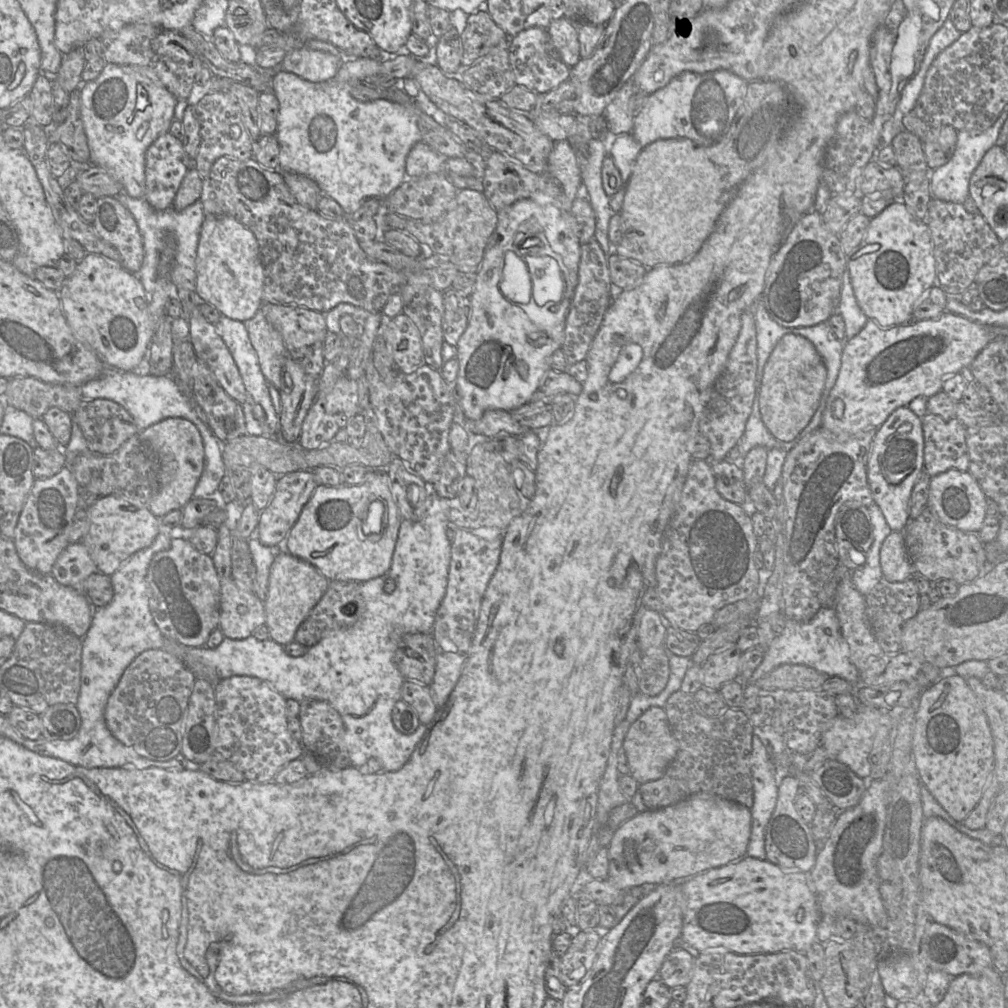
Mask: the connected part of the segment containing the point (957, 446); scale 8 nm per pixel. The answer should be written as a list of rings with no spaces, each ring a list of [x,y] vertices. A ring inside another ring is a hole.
[[[927,413],[921,418],[924,435],[924,469],[933,477],[950,469],[968,471],[969,451],[966,442],[967,428],[956,418],[944,419]]]

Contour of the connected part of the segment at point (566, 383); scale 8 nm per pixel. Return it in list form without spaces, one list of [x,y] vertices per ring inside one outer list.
[[[551,369],[544,375],[538,389],[530,399],[530,403],[550,406],[553,400],[561,394],[578,396],[582,391],[582,384],[567,372],[556,372]]]

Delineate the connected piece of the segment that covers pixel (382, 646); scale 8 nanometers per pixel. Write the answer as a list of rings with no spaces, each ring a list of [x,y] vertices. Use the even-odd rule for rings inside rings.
[[[427,484],[426,512],[424,513],[424,517],[418,521],[402,519],[394,553],[392,556],[392,563],[387,575],[383,575],[364,582],[360,582],[360,593],[365,602],[365,608],[364,608],[364,612],[362,613],[358,621],[350,627],[342,628],[342,629],[338,629],[330,632],[327,636],[322,638],[318,643],[309,647],[306,653],[303,654],[302,656],[298,656],[298,657],[290,656],[285,652],[284,646],[280,645],[279,643],[272,640],[271,638],[261,641],[256,639],[252,635],[245,639],[230,639],[230,638],[224,637],[220,645],[218,645],[214,649],[209,649],[205,646],[190,647],[190,646],[183,645],[181,646],[181,656],[183,653],[186,655],[186,657],[193,657],[204,666],[212,668],[218,675],[219,679],[226,679],[232,676],[256,677],[265,681],[270,686],[272,686],[278,693],[283,695],[285,699],[296,699],[299,702],[304,699],[320,699],[330,703],[339,711],[344,722],[345,743],[350,757],[350,767],[357,768],[357,771],[359,771],[360,773],[371,774],[369,772],[362,771],[362,767],[356,767],[356,766],[361,766],[370,758],[375,758],[378,761],[380,761],[382,772],[397,772],[410,761],[416,746],[418,745],[423,735],[426,733],[427,725],[423,725],[420,723],[420,725],[415,730],[415,732],[413,732],[410,735],[405,735],[400,733],[395,728],[392,722],[392,709],[394,707],[394,704],[401,699],[400,697],[401,686],[403,681],[407,680],[401,675],[398,668],[396,667],[396,664],[394,662],[394,655],[400,640],[405,635],[410,633],[432,633],[432,629],[435,623],[436,612],[442,602],[442,599],[444,598],[444,595],[446,593],[447,583],[448,583],[448,571],[449,571],[449,566],[451,561],[451,542],[447,538],[446,529],[449,524],[448,513],[451,507],[460,507],[458,496],[452,499],[442,498],[437,495],[437,493],[435,492],[432,486]],[[387,577],[392,578],[396,584],[396,588],[394,592],[391,594],[387,594],[383,589],[384,581],[387,579]]]

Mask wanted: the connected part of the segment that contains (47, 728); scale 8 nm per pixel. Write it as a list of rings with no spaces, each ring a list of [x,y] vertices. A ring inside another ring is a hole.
[[[57,704],[42,715],[43,738],[69,740],[74,738],[81,726],[81,718],[74,704]]]

